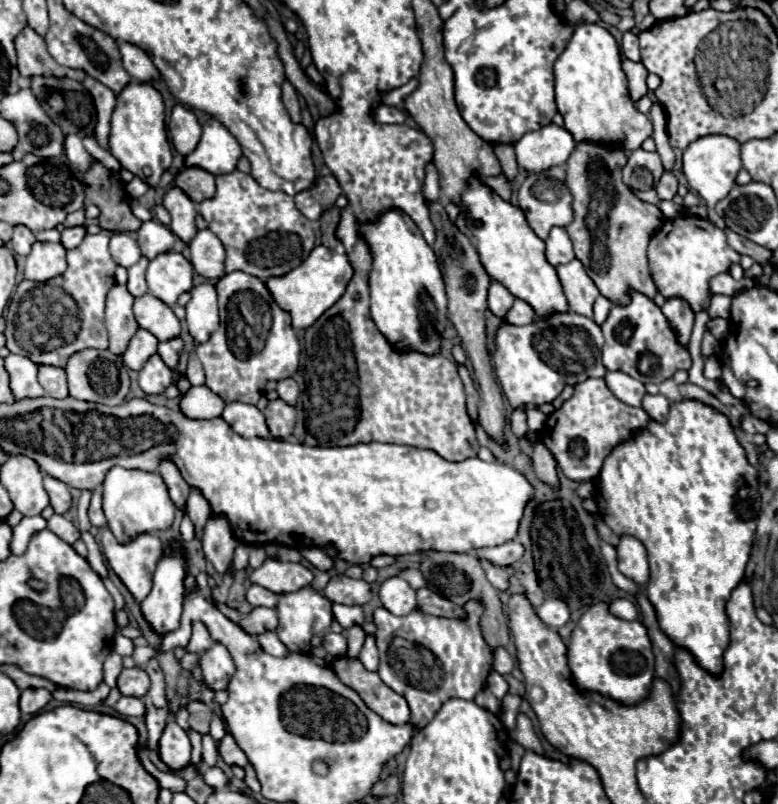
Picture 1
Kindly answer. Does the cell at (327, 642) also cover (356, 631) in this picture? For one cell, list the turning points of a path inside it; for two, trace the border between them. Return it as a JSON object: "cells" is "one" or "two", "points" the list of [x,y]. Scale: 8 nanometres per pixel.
{"cells":"two","points":[[339,657],[340,655],[343,655],[347,649],[347,639],[343,633]]}

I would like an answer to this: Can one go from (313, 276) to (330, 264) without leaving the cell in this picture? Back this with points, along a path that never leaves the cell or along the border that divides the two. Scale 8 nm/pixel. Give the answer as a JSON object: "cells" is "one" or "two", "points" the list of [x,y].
{"cells":"one","points":[[321,269]]}

